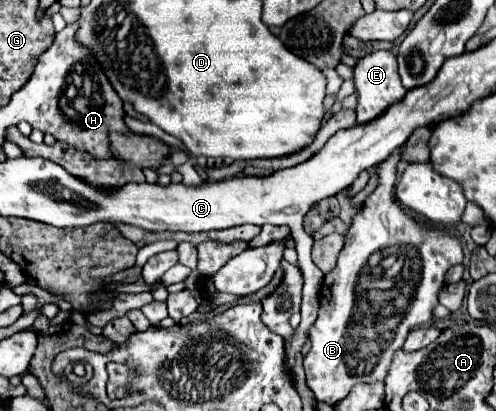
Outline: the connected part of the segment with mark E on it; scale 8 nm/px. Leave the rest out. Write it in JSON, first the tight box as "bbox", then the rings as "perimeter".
{"bbox":[353,51,407,123],"perimeter":[[[373,51],[361,57],[353,67],[353,83],[357,93],[357,123],[367,123],[375,119],[383,113],[383,109],[387,109],[387,105],[399,101],[399,97],[407,93],[397,75],[397,59],[391,51]]]}

